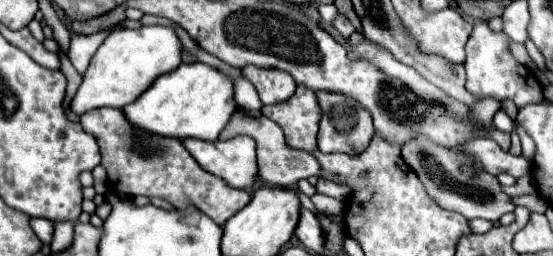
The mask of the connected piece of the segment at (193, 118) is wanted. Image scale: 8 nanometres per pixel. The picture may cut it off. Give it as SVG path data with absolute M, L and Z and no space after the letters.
M196 62L196 64L180 64L168 76L160 76L140 100L124 106L126 120L144 132L164 136L164 138L198 138L214 142L220 130L228 124L232 112L236 110L232 82L222 72Z

